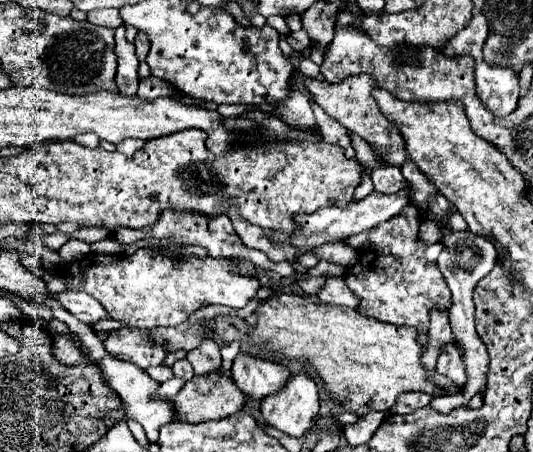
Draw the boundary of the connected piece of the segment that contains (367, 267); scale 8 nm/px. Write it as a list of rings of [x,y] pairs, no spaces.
[[[407,205],[390,220],[390,225],[379,225],[371,230],[369,246],[374,256],[363,256],[359,260],[362,270],[349,270],[345,284],[351,292],[361,298],[359,314],[375,318],[381,322],[411,326],[417,330],[419,340],[427,336],[429,312],[433,308],[447,312],[451,308],[451,292],[443,274],[437,268],[437,262],[425,258],[425,246],[419,244],[419,211],[413,205]]]

